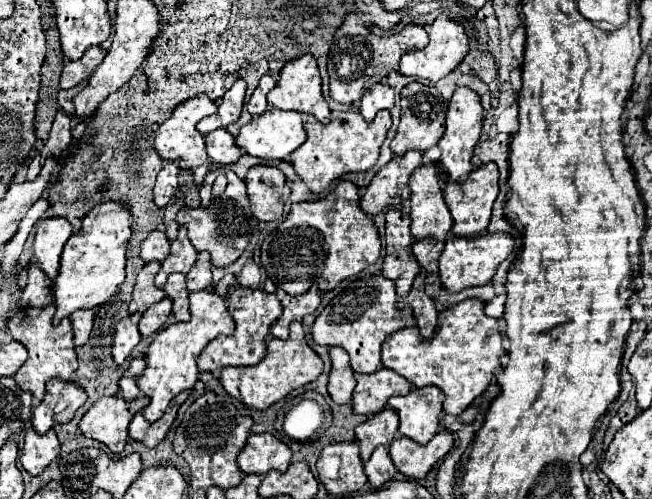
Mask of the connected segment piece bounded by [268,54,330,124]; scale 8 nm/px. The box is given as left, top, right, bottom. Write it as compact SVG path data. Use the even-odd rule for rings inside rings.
M304 54L296 60L290 60L282 68L274 90L268 94L268 104L278 110L312 114L318 122L326 124L326 120L330 120L330 110L320 90L320 72L316 58Z

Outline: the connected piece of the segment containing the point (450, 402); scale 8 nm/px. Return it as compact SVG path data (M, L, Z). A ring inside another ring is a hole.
M470 298L438 314L438 328L430 340L420 338L418 328L402 328L382 344L382 364L404 376L416 388L438 386L446 400L446 414L460 414L492 382L494 370L504 356L498 320L484 314L484 302Z

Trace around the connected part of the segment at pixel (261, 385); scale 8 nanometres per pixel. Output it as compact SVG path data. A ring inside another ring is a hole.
M300 322L290 324L290 336L288 340L278 340L272 338L266 344L266 356L260 364L256 366L238 366L238 368L224 368L220 374L220 384L224 386L224 390L240 400L246 408L252 410L266 410L268 406L272 406L274 402L282 400L286 394L290 394L292 390L314 382L320 372L322 372L322 360L320 356L306 344L304 338L304 330Z

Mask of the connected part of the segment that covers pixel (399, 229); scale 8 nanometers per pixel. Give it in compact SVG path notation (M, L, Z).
M402 210L386 212L386 258L382 264L382 276L396 284L398 296L406 296L420 270L412 254L410 216Z

